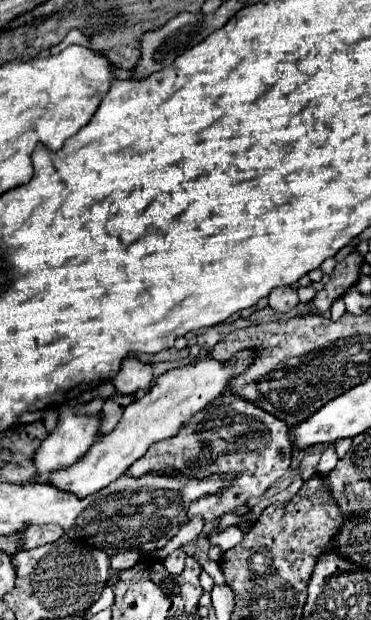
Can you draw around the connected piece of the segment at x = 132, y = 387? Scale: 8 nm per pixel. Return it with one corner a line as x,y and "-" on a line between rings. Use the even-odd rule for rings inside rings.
127,355
121,363
121,371
113,379
113,385
123,395
141,395
149,389
151,381
153,381
151,365
141,363
133,355

